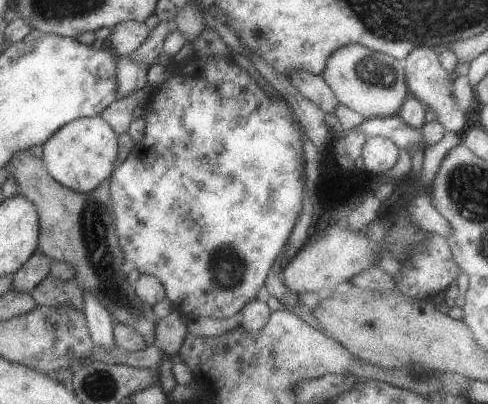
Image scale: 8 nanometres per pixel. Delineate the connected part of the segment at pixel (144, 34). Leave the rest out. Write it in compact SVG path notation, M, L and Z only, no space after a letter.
M129 21L119 24L112 29L108 37L118 56L130 57L135 54L151 36L151 28L146 22Z

